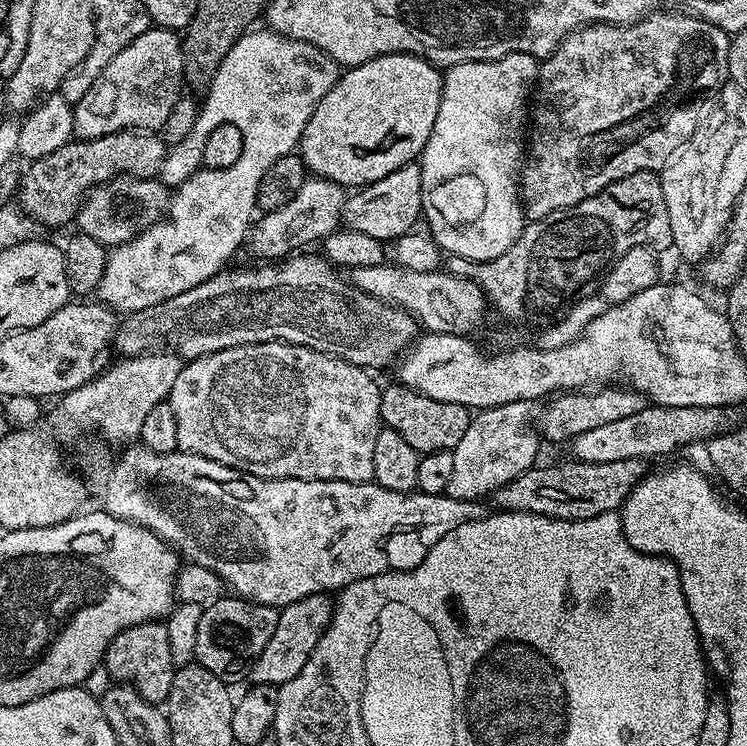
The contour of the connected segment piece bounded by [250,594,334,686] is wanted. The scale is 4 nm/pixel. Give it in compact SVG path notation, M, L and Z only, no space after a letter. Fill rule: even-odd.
M328 594L311 596L279 609L278 626L274 626L274 634L270 634L266 650L262 650L262 654L258 654L252 664L251 683L279 686L290 682L290 678L298 678L302 666L306 666L306 662L311 658L314 646L318 646L322 634L330 626L333 611L334 600Z

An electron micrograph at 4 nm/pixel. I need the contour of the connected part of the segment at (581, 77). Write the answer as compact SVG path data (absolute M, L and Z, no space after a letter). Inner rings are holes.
M653 10L637 24L585 24L562 41L540 64L540 74L534 89L534 103L530 108L530 143L526 148L526 163L522 168L520 198L525 217L529 221L541 220L563 208L574 206L606 186L639 172L656 172L685 142L685 134L691 133L702 119L700 107L717 99L718 93L728 80L728 41L729 33L706 22L703 16L688 12L660 12Z

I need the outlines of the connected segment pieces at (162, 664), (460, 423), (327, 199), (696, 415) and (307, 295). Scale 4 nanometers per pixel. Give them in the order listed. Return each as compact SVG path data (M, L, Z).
M148 620L145 624L135 624L122 630L104 652L102 668L113 676L113 681L131 684L138 694L142 694L142 698L146 698L146 702L163 705L170 694L172 675L177 669L170 658L170 637L166 634L166 623Z
M393 382L380 394L380 418L387 427L396 431L418 453L447 452L458 446L466 428L470 426L473 413L461 404L438 402L426 398L415 388L406 388Z
M319 178L305 179L302 190L273 212L265 212L253 223L250 229L250 248L256 256L262 256L263 261L276 262L297 250L304 250L307 244L323 242L326 237L335 232L342 224L342 209L346 199L345 189L339 184Z
M652 404L630 414L630 418L621 418L619 422L609 422L606 426L597 426L594 430L586 430L586 434L578 434L570 441L571 455L586 464L598 462L622 462L623 460L644 460L648 456L668 456L675 450L676 444L696 444L707 442L720 435L729 427L729 409L725 408L695 408L694 406L678 406L667 408L661 404Z
M308 254L289 255L275 266L262 266L266 268L248 268L238 272L225 270L194 286L194 290L186 290L186 294L178 294L153 308L133 312L127 317L128 325L119 329L118 348L120 344L124 351L121 353L129 357L143 356L157 346L174 346L177 356L190 361L234 346L283 340L285 344L306 346L337 356L339 360L356 364L360 368L377 370L386 367L392 359L395 361L417 339L418 322L409 312L393 304L383 304L378 298L353 288L323 255L304 255Z

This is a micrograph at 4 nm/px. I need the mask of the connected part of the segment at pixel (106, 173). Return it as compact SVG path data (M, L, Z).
M125 130L93 140L73 138L66 146L54 150L54 154L31 161L28 169L23 169L18 189L19 207L45 229L71 225L81 202L93 188L116 176L153 179L158 175L165 153L163 139L152 130Z

